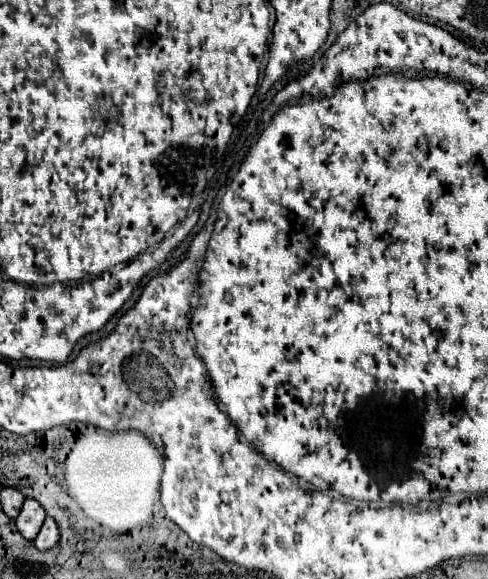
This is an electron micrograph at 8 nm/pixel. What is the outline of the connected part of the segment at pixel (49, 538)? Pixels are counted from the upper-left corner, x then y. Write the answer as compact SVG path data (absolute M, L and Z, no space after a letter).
M46 518L44 520L44 526L42 530L38 532L38 536L34 538L34 546L38 550L50 550L58 544L60 540L60 532L58 532L58 524L52 520L52 518Z

